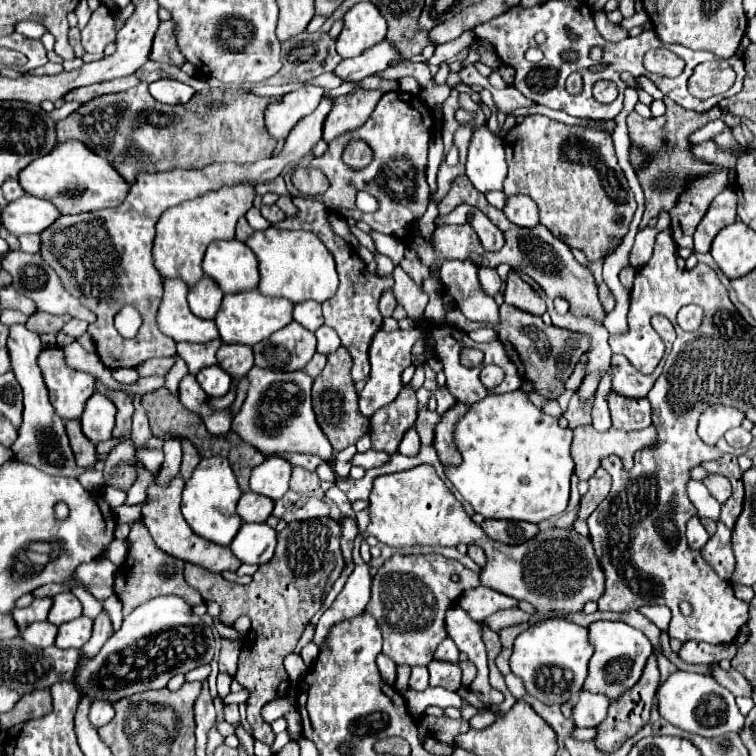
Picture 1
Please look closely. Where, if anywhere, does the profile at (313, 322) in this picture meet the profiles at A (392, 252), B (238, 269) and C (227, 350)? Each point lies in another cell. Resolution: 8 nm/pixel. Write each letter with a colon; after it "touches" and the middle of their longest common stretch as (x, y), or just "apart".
A: apart
B: apart
C: apart

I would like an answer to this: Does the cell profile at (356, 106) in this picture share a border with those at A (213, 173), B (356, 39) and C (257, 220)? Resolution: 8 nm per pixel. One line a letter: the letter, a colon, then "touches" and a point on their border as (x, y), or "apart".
A: touches (326, 116)
B: apart
C: apart

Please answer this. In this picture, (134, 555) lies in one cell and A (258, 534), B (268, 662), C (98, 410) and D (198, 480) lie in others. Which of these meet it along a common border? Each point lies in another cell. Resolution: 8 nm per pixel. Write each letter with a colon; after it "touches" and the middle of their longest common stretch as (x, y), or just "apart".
A: apart
B: touches (190, 585)
C: apart
D: apart

